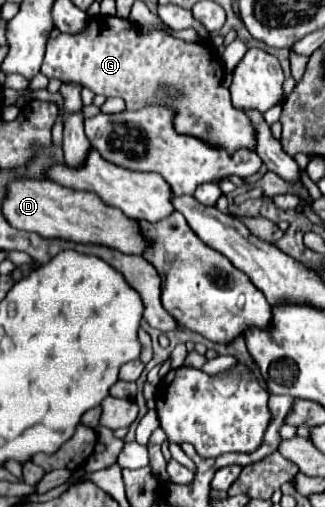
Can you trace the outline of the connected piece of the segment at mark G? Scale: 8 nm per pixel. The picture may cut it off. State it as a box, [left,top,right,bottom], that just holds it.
[41,16,257,154]

